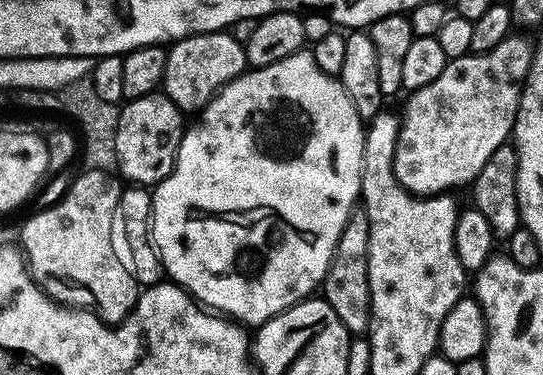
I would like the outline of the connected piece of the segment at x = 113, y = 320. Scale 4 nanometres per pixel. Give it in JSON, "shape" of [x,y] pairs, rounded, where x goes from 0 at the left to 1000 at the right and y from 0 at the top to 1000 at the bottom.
{"shape":[[[155,451],[149,459],[149,467],[120,504],[118,523],[105,541],[77,555],[68,573],[55,576],[39,600],[35,656],[52,704],[52,720],[59,728],[59,747],[94,797],[129,819],[173,829],[182,851],[201,867],[212,867],[223,861],[249,824],[250,797],[260,781],[260,768],[236,723],[236,712],[225,707],[225,696],[217,696],[217,675],[210,675],[206,651],[210,557],[217,547],[225,488],[204,453]]]}

